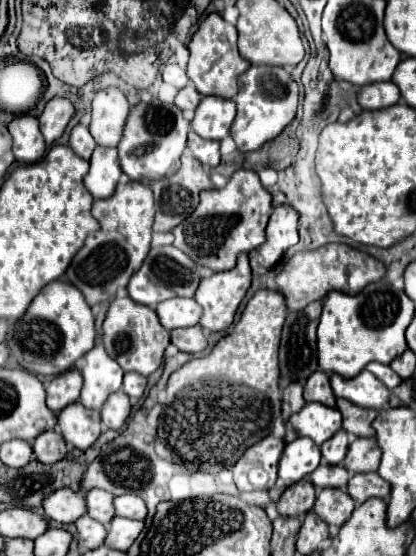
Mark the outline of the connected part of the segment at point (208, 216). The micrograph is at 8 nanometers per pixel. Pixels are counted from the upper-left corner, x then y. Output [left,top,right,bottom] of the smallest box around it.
[175,170,271,272]

